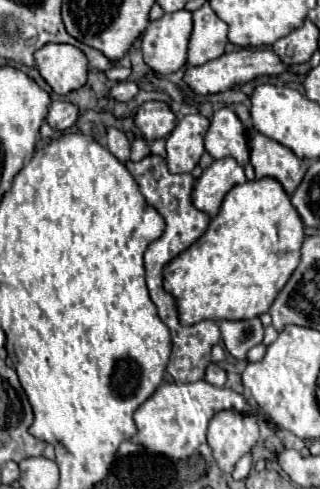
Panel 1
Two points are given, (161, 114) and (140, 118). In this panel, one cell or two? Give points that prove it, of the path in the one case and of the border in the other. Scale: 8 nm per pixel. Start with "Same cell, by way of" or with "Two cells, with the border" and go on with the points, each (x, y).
Same cell, by way of (151, 118)

